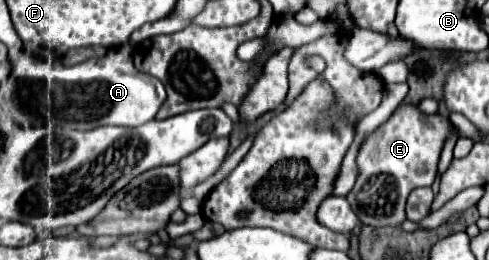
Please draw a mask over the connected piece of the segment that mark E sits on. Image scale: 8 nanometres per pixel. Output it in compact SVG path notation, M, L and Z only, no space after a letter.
M400 104L394 110L394 114L386 120L386 124L382 124L382 128L376 128L370 136L366 136L366 140L358 148L358 156L356 156L358 180L346 196L358 220L368 226L400 226L406 220L404 206L408 194L418 186L432 186L432 182L436 180L436 166L440 152L444 148L444 142L452 134L458 134L458 128L450 122L448 116L440 116L440 114L428 116L420 112L418 106L414 104Z

